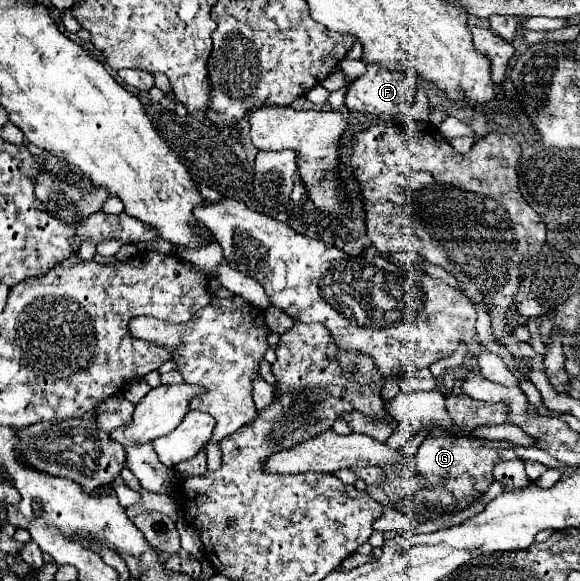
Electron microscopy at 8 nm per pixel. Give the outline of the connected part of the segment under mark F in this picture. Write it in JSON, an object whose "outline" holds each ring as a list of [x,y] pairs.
{"outline":[[[368,65],[366,73],[354,79],[346,91],[346,107],[350,111],[372,113],[372,115],[402,115],[408,105],[414,103],[416,95],[416,75],[404,73],[400,69],[380,69],[380,65]]]}

